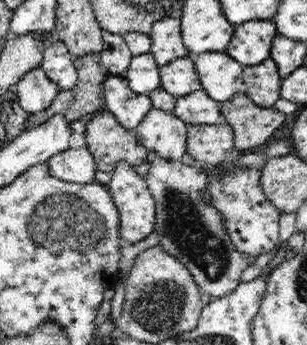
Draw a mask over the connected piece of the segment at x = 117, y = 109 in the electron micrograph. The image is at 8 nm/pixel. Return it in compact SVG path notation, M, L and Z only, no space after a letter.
M113 75L102 86L103 109L111 112L123 128L133 131L154 109L151 98L133 91L124 76Z

